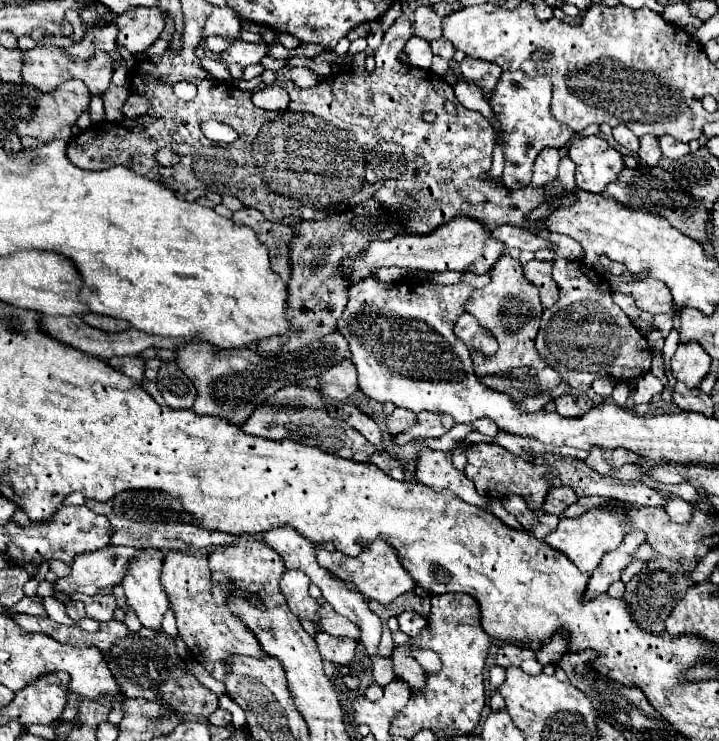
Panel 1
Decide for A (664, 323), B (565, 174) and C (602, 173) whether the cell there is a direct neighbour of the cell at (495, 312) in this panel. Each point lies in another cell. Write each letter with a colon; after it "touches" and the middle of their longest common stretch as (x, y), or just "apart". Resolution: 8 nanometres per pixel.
A: apart
B: apart
C: apart

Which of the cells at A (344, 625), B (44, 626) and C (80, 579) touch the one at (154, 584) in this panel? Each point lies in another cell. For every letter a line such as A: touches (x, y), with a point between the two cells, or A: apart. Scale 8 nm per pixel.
A: apart
B: touches (151, 628)
C: touches (127, 564)

